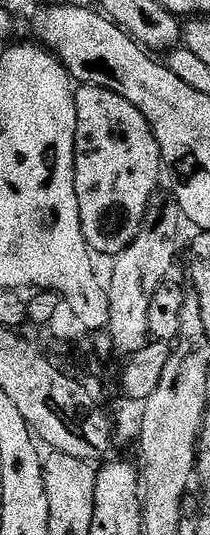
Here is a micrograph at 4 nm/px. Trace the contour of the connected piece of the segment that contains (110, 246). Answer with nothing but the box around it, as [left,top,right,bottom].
[74,86,164,257]

